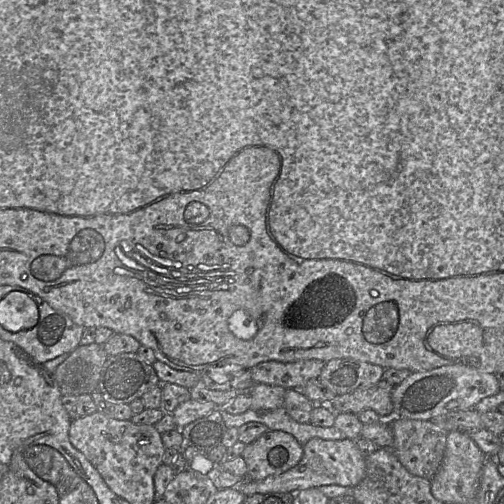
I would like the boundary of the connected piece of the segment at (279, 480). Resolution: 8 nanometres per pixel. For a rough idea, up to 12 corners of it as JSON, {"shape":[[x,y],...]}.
{"shape":[[312,438],[300,462],[269,476],[272,493],[352,488],[365,455],[354,440]]}

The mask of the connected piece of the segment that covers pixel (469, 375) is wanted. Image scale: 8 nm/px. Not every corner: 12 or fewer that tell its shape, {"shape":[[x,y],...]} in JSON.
{"shape":[[461,363],[411,372],[393,417],[443,419],[500,391],[500,376]]}

